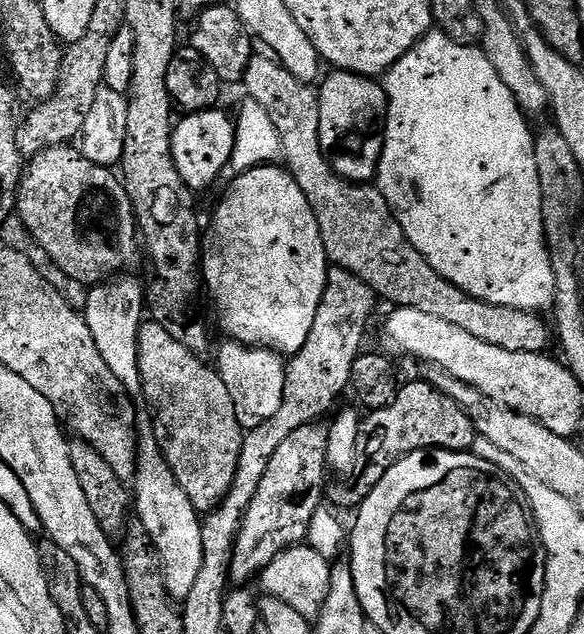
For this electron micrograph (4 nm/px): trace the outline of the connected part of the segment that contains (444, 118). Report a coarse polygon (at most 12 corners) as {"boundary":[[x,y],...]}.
{"boundary":[[480,45],[383,75],[375,185],[453,286],[552,311],[535,137]]}

